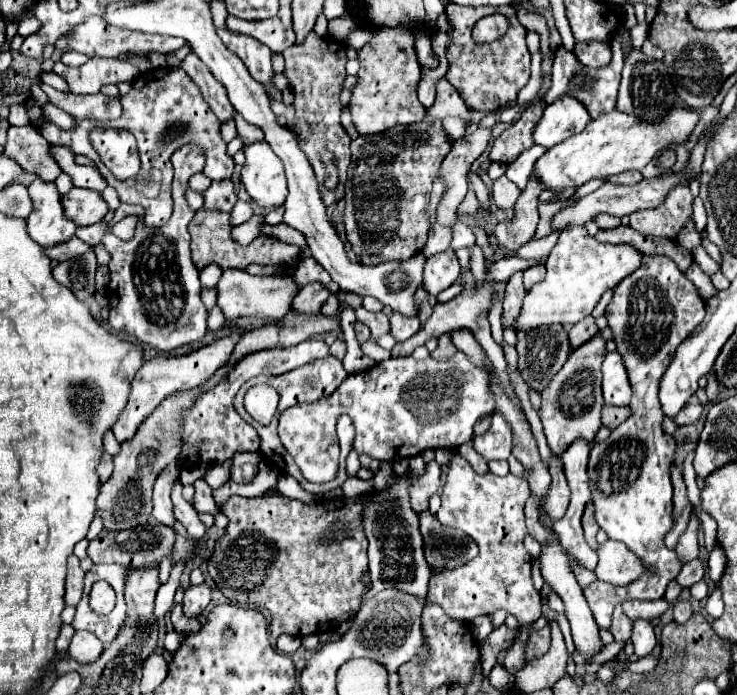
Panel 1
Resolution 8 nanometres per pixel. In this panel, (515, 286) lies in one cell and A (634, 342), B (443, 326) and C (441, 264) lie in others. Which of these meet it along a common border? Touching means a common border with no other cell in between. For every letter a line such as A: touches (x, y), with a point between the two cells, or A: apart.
A: apart
B: touches (505, 289)
C: apart

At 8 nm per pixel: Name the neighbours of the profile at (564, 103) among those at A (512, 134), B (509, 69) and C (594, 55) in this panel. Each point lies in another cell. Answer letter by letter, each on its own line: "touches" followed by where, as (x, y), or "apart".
A: touches (536, 125)
B: apart
C: apart

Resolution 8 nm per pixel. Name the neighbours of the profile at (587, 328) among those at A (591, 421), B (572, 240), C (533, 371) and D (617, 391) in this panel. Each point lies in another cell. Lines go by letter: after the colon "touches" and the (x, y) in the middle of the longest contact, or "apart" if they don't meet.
A: touches (585, 342)
B: touches (582, 319)
C: touches (569, 340)
D: apart

